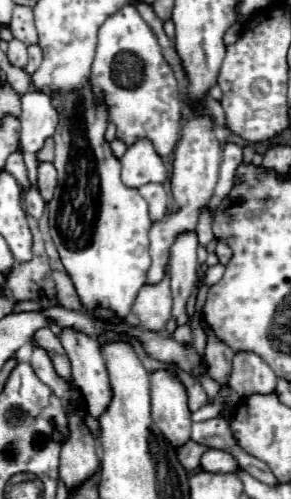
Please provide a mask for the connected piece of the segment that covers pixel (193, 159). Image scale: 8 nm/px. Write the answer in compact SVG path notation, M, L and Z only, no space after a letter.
M187 105L183 115L187 117L187 125L181 129L181 139L175 149L175 161L173 161L173 175L171 175L171 189L173 189L173 201L181 207L179 213L167 215L163 221L153 223L149 231L151 239L151 269L147 273L147 283L159 283L163 279L163 269L169 261L169 247L177 233L195 229L199 209L205 207L213 195L213 189L219 179L219 165L221 165L221 147L213 133L213 121L211 117L195 117L191 107Z

